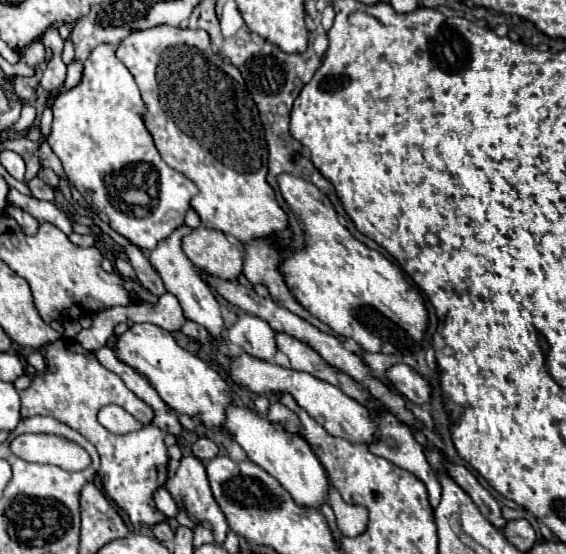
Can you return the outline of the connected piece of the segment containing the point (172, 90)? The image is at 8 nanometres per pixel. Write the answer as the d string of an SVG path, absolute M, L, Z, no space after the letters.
M167 25L133 31L117 47L117 57L131 71L139 89L153 93L167 115L169 135L165 141L155 141L155 147L169 167L199 187L191 205L203 225L231 233L239 243L267 235L277 235L289 243L287 215L265 179L267 143L263 147L259 111L247 95L245 83L221 71L211 55L211 41L205 31Z

